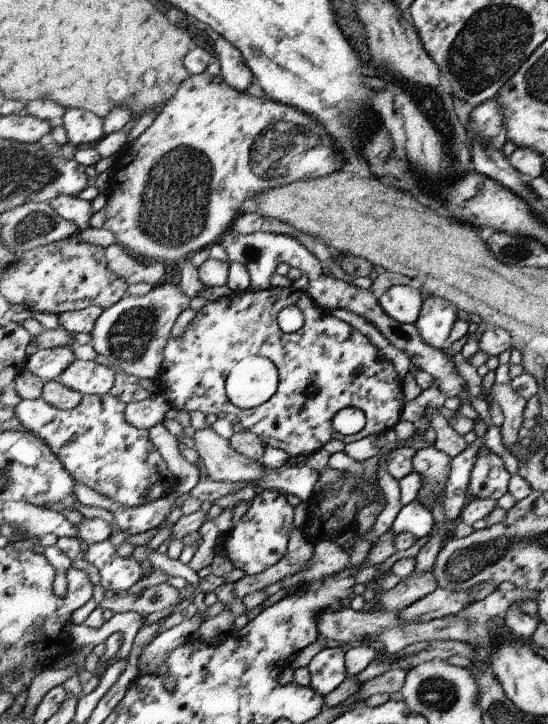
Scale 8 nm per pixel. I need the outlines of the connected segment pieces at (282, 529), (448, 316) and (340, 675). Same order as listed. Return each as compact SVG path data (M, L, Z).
M258 489L255 498L250 503L250 508L236 522L236 527L218 543L218 553L223 553L230 559L234 568L243 570L246 575L261 574L271 568L286 554L290 534L294 530L293 518L295 508L288 502L286 495L279 491Z
M429 295L422 302L415 326L426 344L432 344L434 348L441 350L445 348L454 322L458 320L457 314L456 304L444 298Z
M341 648L323 649L310 660L307 668L311 679L309 688L324 697L338 688L348 676L345 653Z

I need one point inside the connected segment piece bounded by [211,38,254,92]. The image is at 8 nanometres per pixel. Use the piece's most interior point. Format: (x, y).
(233, 69)

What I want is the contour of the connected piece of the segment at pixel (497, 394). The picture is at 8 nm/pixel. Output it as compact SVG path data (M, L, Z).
M494 384L489 392L492 398L502 408L504 424L502 424L501 434L504 446L514 444L519 440L519 431L524 420L524 410L528 400L516 394L516 390L510 384Z

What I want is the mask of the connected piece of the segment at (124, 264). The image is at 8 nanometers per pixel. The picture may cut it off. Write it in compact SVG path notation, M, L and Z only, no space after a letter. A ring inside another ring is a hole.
M117 243L108 246L106 260L108 270L122 278L128 287L140 282L148 282L152 287L164 284L166 264L133 257Z

